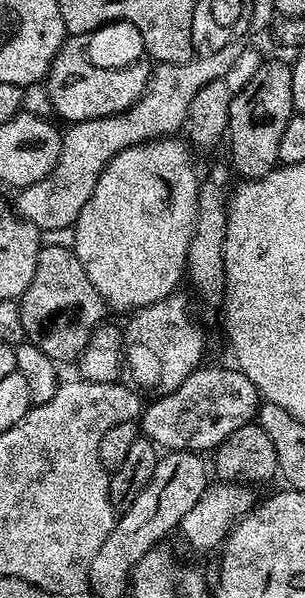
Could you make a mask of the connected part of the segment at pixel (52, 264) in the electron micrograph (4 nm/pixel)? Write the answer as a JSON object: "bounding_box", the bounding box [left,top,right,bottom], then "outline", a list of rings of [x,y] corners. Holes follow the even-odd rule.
{"bounding_box":[18,246,105,361],"outline":[[[40,246],[33,281],[29,281],[29,289],[25,289],[18,305],[21,325],[27,330],[30,342],[54,361],[78,360],[79,354],[87,348],[92,331],[105,319],[103,298],[97,293],[97,289],[93,289],[93,281],[89,281],[81,261],[69,247]],[[78,311],[79,331],[75,327],[67,327]]]}

